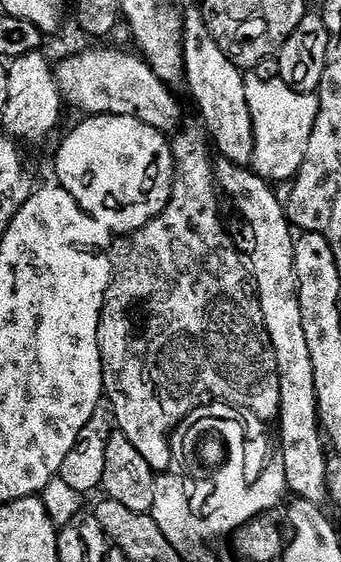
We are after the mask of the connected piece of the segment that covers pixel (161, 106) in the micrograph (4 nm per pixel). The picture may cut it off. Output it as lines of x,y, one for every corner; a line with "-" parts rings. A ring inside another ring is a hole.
84,50
81,54
72,54
64,58
55,67
56,83
60,85
60,92
65,103
77,106
88,116
98,114
113,114
114,116
134,116
142,120
142,124
150,124
161,132
176,132
181,129
180,102
171,94
167,83
152,71
143,57
123,54
120,50

